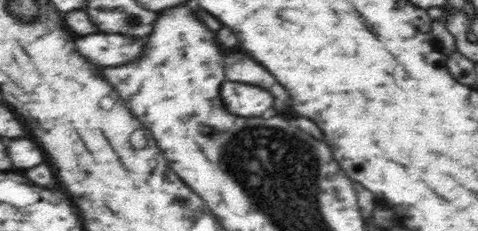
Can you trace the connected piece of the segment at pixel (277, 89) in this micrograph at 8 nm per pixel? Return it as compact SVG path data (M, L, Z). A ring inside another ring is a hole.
M226 54L224 68L226 68L226 80L230 82L242 82L270 90L272 96L276 98L276 106L284 106L290 100L288 92L276 82L276 78L270 72L266 72L260 64L242 54Z

